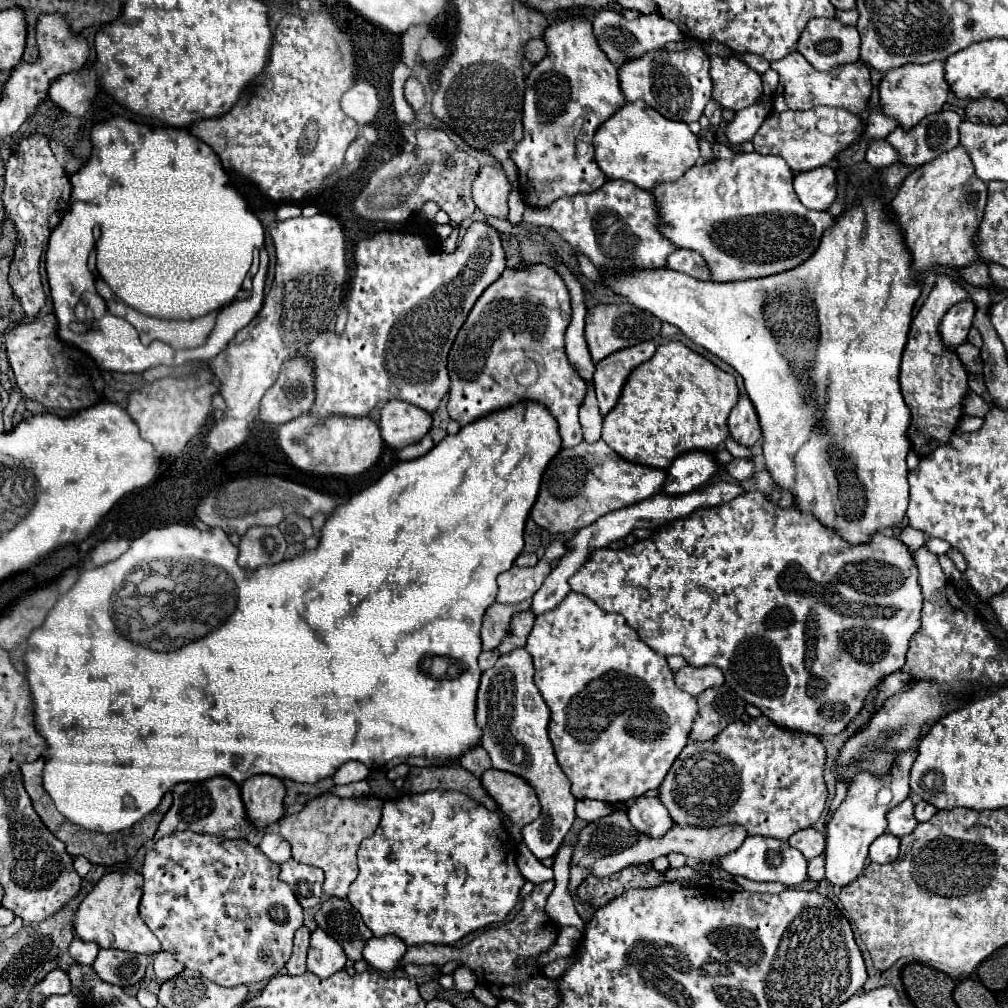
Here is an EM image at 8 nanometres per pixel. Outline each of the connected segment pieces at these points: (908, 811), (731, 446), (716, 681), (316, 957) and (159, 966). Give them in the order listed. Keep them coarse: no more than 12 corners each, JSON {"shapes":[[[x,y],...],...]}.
{"shapes":[[[905,800],[887,814],[887,832],[897,838],[917,826],[913,802]],[[731,436],[725,440],[735,458],[751,458],[751,450],[733,442]],[[685,666],[675,682],[691,696],[723,684],[715,666]],[[323,928],[313,930],[307,970],[319,978],[341,972],[347,956]],[[169,952],[153,956],[159,980],[169,980],[183,970]]]}

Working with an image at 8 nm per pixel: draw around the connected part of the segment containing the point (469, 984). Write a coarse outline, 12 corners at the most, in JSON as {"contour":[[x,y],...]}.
{"contour":[[463,966],[453,972],[455,988],[459,992],[471,992],[475,976]]}

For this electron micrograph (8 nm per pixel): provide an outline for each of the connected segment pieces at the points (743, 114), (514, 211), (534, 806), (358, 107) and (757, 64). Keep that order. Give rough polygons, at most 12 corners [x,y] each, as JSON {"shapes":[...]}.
{"shapes":[[[759,102],[735,112],[723,130],[727,144],[753,140],[771,108]],[[517,188],[509,192],[509,222],[521,224],[525,204]],[[489,768],[481,782],[507,814],[513,836],[541,814],[535,788]],[[367,80],[343,94],[341,108],[361,126],[379,110],[375,86]],[[743,54],[741,60],[747,62],[757,74],[769,70],[769,62],[753,56]]]}

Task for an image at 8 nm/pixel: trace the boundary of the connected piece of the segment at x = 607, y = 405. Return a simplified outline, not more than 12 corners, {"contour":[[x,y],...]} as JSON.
{"contour":[[647,340],[607,356],[593,376],[601,414],[615,406],[631,370],[655,354]]}

